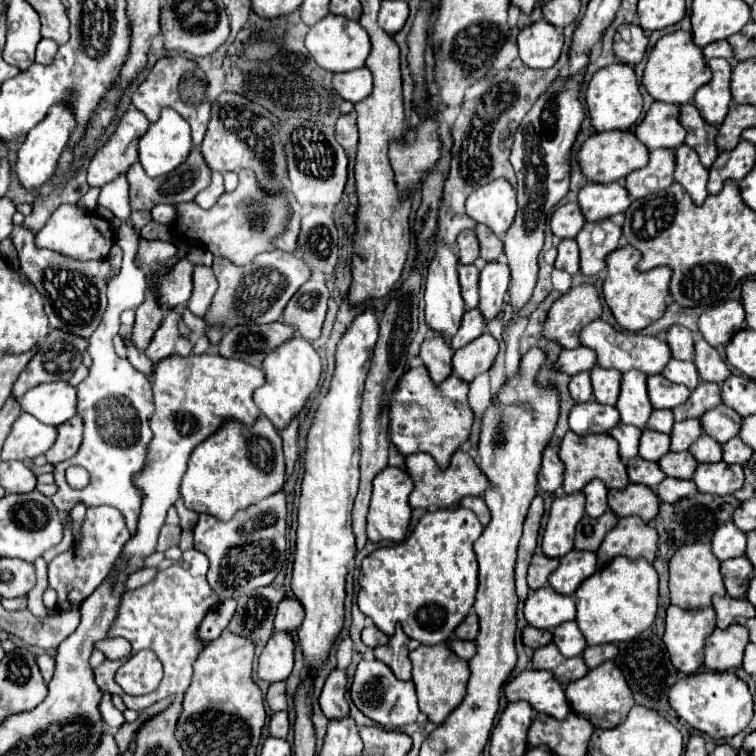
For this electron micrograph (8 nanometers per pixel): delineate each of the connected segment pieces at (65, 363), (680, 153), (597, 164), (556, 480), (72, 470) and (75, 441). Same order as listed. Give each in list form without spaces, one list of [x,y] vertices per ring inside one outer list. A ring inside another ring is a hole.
[[[57,329],[51,331],[49,337],[41,343],[37,355],[15,381],[11,397],[19,401],[27,389],[33,389],[45,381],[69,381],[79,367],[85,349],[85,339],[73,337],[71,333],[61,333]]]
[[[681,145],[673,151],[675,155],[675,173],[673,179],[685,187],[695,205],[701,205],[707,197],[707,177],[709,171],[701,165],[697,153],[689,145]]]
[[[605,131],[605,133],[593,133],[581,145],[575,159],[577,159],[581,173],[591,183],[619,183],[631,171],[647,165],[649,149],[645,149],[645,145],[641,145],[641,141],[637,141],[635,133],[631,133],[631,131]]]
[[[549,445],[543,449],[537,481],[539,481],[541,491],[549,491],[549,493],[555,493],[563,483],[563,463],[557,451],[553,451]]]
[[[69,467],[69,473],[67,473],[67,481],[71,487],[75,489],[83,489],[89,485],[89,473],[85,469],[79,469],[79,467]]]
[[[71,417],[69,421],[65,421],[63,425],[57,427],[59,429],[59,437],[53,445],[53,449],[49,449],[49,453],[45,453],[49,463],[59,463],[65,461],[69,457],[73,457],[73,453],[77,453],[79,445],[81,445],[81,417]]]

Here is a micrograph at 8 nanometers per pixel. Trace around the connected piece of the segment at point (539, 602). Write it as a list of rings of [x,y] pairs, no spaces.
[[[551,587],[531,591],[531,595],[525,599],[525,619],[537,629],[553,631],[557,625],[573,621],[575,615],[577,611],[573,597],[561,595]]]

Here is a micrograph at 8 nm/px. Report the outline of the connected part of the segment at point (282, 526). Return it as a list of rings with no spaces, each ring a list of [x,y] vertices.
[[[279,491],[267,499],[251,505],[249,509],[237,511],[235,517],[229,519],[227,523],[217,521],[215,517],[205,515],[205,513],[201,513],[197,517],[197,525],[193,531],[193,549],[197,549],[209,557],[211,565],[207,571],[207,581],[221,599],[237,599],[257,587],[265,587],[265,585],[273,583],[273,579],[281,571],[281,567],[285,563],[285,555],[287,555],[287,521],[285,519],[287,519],[285,491]]]

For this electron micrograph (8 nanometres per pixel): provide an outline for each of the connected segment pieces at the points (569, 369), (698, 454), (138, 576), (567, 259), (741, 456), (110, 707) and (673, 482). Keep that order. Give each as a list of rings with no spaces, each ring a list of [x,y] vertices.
[[[577,347],[571,351],[561,351],[559,359],[553,363],[553,369],[559,373],[567,373],[567,375],[575,375],[581,371],[589,371],[591,367],[595,367],[595,353],[589,347]]]
[[[701,435],[689,447],[689,453],[697,459],[697,463],[717,463],[717,461],[721,461],[721,445],[707,435]]]
[[[141,569],[141,571],[137,571],[137,573],[131,573],[131,577],[125,581],[125,591],[137,589],[137,587],[149,583],[155,575],[157,575],[157,569]]]
[[[563,239],[557,247],[559,255],[555,259],[555,267],[567,271],[569,275],[579,273],[579,247],[575,239]]]
[[[733,437],[731,441],[727,441],[723,445],[723,461],[725,463],[733,463],[733,461],[749,461],[749,457],[753,455],[753,449],[749,445],[745,445],[739,437]]]
[[[103,693],[103,697],[101,697],[101,717],[109,727],[121,727],[125,723],[123,713],[119,709],[115,709],[109,693]]]
[[[663,479],[657,487],[655,493],[663,503],[677,503],[683,497],[693,497],[693,493],[697,491],[697,487],[693,485],[693,481],[687,479]]]

